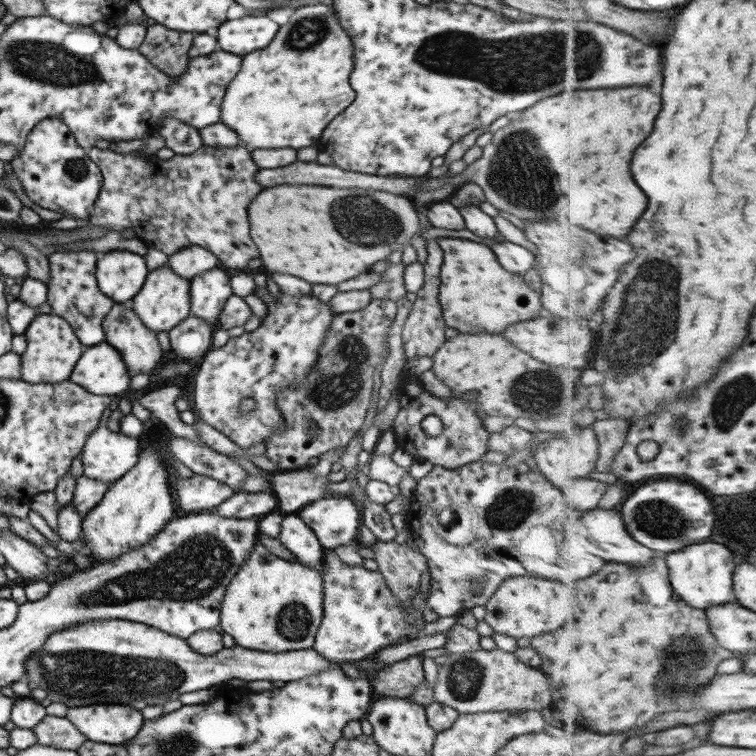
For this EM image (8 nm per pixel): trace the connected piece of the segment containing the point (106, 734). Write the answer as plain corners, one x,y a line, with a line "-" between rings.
83,703
78,707
68,707
64,717
86,736
86,740
114,745
131,740
144,721
140,710
119,703

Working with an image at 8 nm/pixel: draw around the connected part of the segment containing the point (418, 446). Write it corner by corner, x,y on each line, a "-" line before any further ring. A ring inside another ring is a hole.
405,373
395,390
399,401
399,410
393,420
391,430
394,432
397,449
417,460
427,460
435,466
455,469
479,461
487,452
488,433
484,430
482,420
473,414
465,400
439,400
425,391
417,376
-
428,414
439,418
441,434
430,438
420,428
420,422

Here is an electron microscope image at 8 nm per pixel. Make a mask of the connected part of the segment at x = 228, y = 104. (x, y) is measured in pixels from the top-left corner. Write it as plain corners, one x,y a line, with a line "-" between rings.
311,4
297,8
291,18
279,27
275,38
261,50
249,52
241,60
241,68
227,84
221,104
219,122
229,126
243,144
251,148
307,148
313,146
321,130
347,108
355,98
347,78
353,68
353,46
345,30
341,30
331,4

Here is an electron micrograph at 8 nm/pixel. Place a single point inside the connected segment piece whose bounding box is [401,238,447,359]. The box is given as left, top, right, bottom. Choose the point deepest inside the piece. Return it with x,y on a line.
423,332

